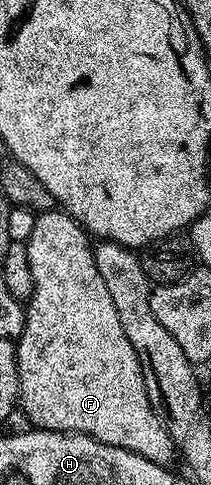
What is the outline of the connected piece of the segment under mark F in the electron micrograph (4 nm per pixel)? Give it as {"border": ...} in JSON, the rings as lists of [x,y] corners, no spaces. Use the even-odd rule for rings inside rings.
{"border":[[[48,208],[38,215],[39,219],[31,226],[31,235],[25,238],[29,268],[33,272],[33,292],[30,302],[25,306],[23,334],[19,338],[17,348],[17,368],[19,369],[18,405],[23,406],[32,427],[41,430],[57,430],[64,434],[87,434],[98,442],[104,442],[117,448],[125,448],[129,452],[141,455],[145,460],[160,464],[171,464],[177,458],[177,443],[172,431],[166,425],[159,426],[160,415],[153,400],[148,396],[145,380],[141,372],[141,364],[137,360],[137,352],[133,352],[133,344],[129,344],[129,336],[125,336],[125,328],[121,328],[121,316],[117,316],[117,307],[113,305],[113,296],[109,296],[109,288],[105,288],[105,280],[101,280],[101,272],[97,272],[95,251],[92,239],[86,230],[62,208]]]}

